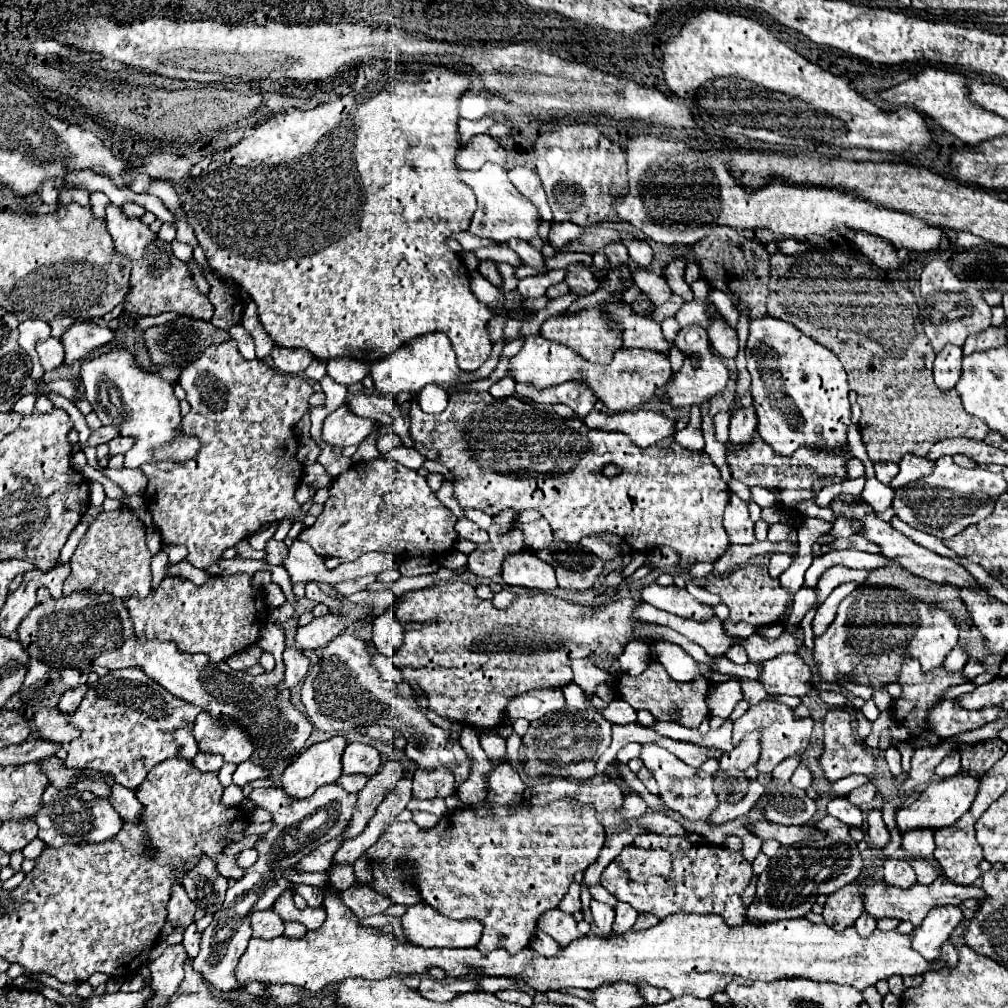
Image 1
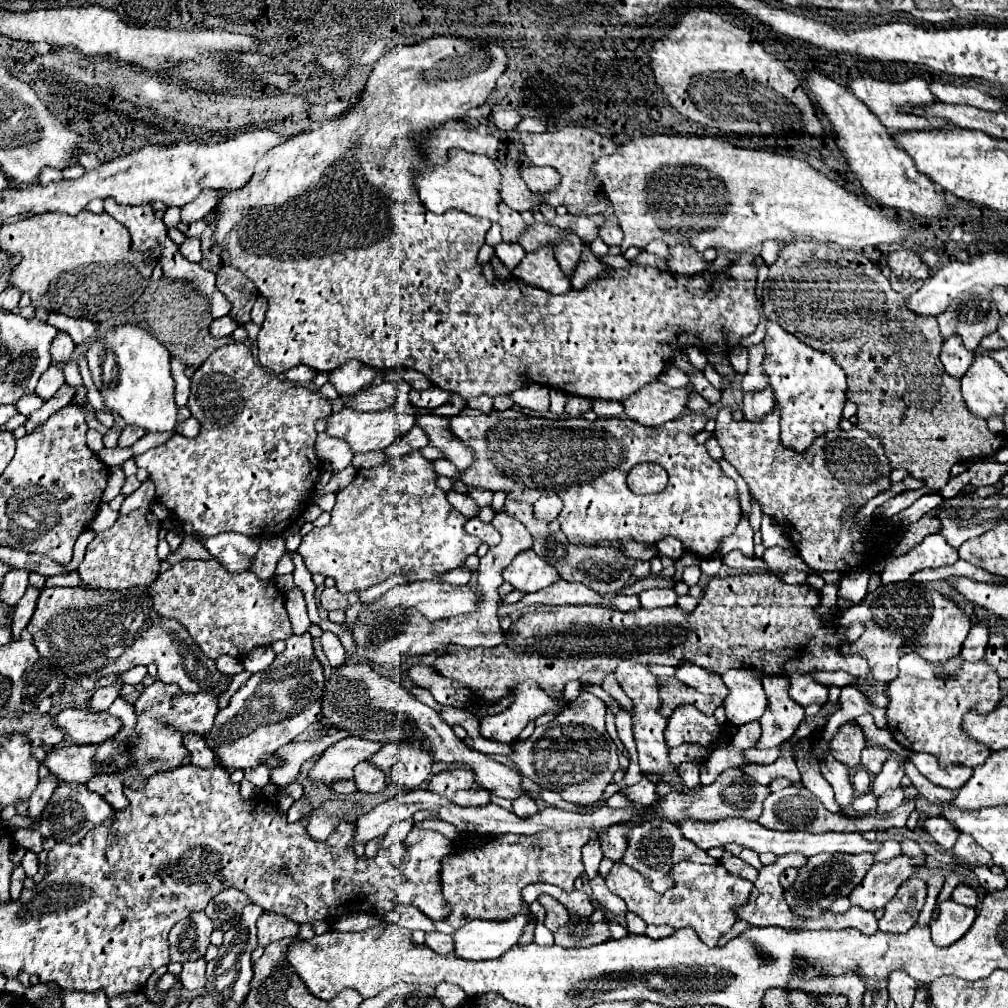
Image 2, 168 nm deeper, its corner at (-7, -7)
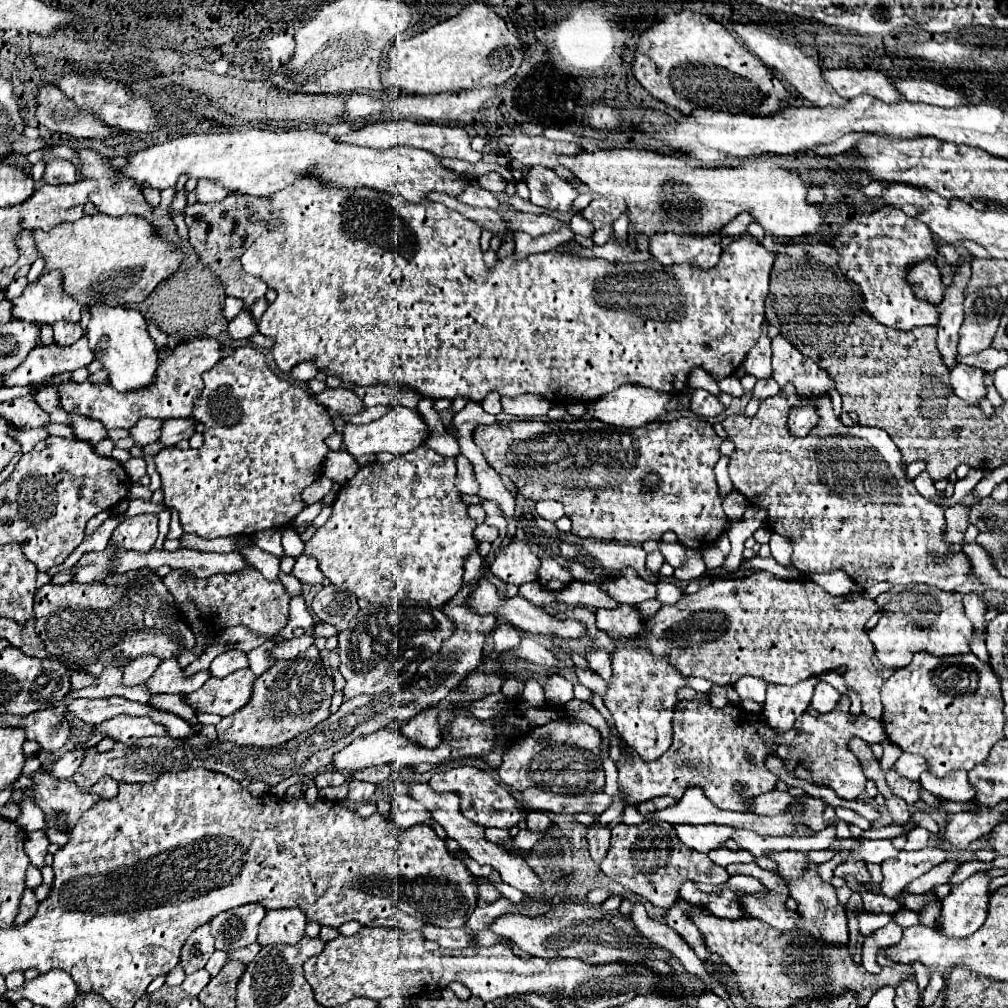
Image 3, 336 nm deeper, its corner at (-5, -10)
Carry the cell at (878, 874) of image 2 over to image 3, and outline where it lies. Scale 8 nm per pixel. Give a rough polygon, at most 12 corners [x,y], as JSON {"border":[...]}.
{"border":[[938,845],[884,861],[880,891],[896,897],[946,861]]}

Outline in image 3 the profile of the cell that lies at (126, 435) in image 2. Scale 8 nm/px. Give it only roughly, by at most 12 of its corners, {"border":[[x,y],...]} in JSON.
{"border":[[144,417],[130,429],[136,447],[158,439],[162,419]]}

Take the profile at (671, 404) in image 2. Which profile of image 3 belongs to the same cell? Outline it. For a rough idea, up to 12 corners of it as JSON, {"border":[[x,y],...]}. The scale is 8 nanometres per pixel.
{"border":[[624,385],[588,405],[588,415],[642,427],[666,415],[670,395]]}

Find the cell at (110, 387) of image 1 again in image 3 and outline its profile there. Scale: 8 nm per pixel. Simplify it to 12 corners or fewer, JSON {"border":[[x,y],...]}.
{"border":[[94,305],[86,337],[120,393],[152,387],[160,359],[136,309]]}

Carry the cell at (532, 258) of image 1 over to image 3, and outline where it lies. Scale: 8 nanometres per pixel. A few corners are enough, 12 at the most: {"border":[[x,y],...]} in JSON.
{"border":[[472,187],[458,199],[472,207],[500,209],[500,201],[486,189]]}

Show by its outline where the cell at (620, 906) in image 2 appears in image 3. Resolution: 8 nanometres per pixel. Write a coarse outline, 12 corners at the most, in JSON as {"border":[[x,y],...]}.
{"border":[[591,825],[587,831],[590,857],[596,867],[606,857],[611,832]]}

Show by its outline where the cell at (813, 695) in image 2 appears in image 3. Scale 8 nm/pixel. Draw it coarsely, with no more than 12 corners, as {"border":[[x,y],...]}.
{"border":[[820,681],[810,707],[828,713],[840,699],[832,685]]}

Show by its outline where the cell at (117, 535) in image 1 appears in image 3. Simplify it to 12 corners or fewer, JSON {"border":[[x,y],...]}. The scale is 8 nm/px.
{"border":[[136,515],[112,531],[114,549],[148,553],[158,517]]}

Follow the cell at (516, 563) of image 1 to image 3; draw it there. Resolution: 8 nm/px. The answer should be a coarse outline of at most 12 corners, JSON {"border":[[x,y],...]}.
{"border":[[518,539],[490,571],[508,585],[538,581],[540,559]]}

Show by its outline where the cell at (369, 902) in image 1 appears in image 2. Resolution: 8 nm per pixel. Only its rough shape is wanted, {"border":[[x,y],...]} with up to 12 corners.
{"border":[[396,906],[382,920],[408,930],[434,932],[434,922],[412,906]]}

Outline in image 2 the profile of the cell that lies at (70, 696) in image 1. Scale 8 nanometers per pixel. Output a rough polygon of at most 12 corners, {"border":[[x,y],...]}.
{"border":[[122,680],[98,688],[90,700],[90,708],[96,712],[108,710],[120,696]]}

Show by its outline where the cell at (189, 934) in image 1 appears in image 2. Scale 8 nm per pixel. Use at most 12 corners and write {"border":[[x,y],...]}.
{"border":[[204,958],[184,964],[180,982],[188,990],[206,984]]}

